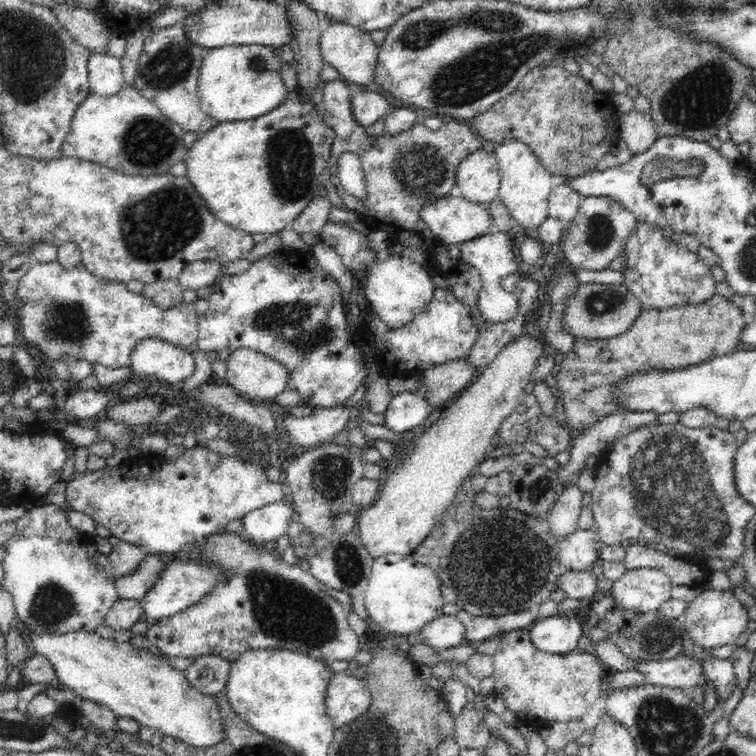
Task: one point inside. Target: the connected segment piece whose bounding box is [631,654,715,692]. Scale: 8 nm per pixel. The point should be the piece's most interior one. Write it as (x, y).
(682, 672)

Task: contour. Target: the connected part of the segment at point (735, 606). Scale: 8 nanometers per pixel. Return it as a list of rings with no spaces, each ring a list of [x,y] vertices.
[[[704,588],[700,596],[691,600],[682,619],[687,637],[702,648],[718,648],[718,646],[735,643],[736,638],[746,631],[750,621],[747,607],[733,595],[732,589],[714,590],[713,588],[710,590]]]

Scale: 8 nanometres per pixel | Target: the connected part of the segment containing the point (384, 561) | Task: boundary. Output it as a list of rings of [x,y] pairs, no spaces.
[[[388,554],[373,560],[370,580],[363,594],[365,609],[373,620],[391,633],[416,639],[430,620],[444,614],[440,584],[436,572],[430,566],[418,563],[412,555]]]

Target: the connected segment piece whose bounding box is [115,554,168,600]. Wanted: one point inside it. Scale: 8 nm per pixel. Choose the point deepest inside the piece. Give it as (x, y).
(136, 585)

